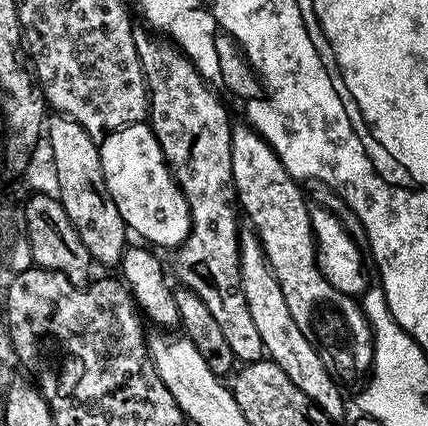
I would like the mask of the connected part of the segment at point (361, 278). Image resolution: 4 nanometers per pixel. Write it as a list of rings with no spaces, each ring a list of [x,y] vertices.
[[[345,203],[338,205],[310,205],[310,222],[314,232],[314,250],[318,253],[318,266],[323,275],[336,287],[336,291],[347,293],[349,297],[361,298],[372,284],[372,269],[368,264],[370,242],[357,220],[351,219],[350,206]]]

